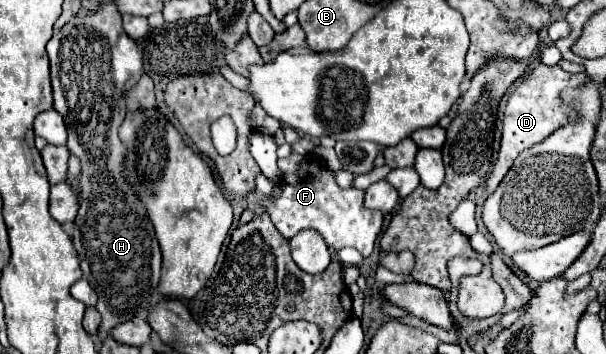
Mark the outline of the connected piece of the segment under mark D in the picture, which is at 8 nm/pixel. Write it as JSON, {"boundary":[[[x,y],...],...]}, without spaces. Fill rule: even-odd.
{"boundary":[[[536,64],[528,74],[524,74],[524,78],[510,92],[506,108],[504,108],[500,152],[498,152],[494,170],[486,180],[488,194],[492,194],[498,188],[498,184],[502,182],[502,178],[506,176],[512,162],[516,160],[516,156],[522,150],[530,148],[532,144],[542,142],[550,132],[554,132],[554,128],[560,126],[560,122],[566,122],[566,118],[570,118],[570,110],[560,100],[560,90],[564,90],[568,86],[576,88],[576,86],[584,84],[586,80],[588,80],[586,74],[568,74],[560,66],[544,66],[544,64]]]}

